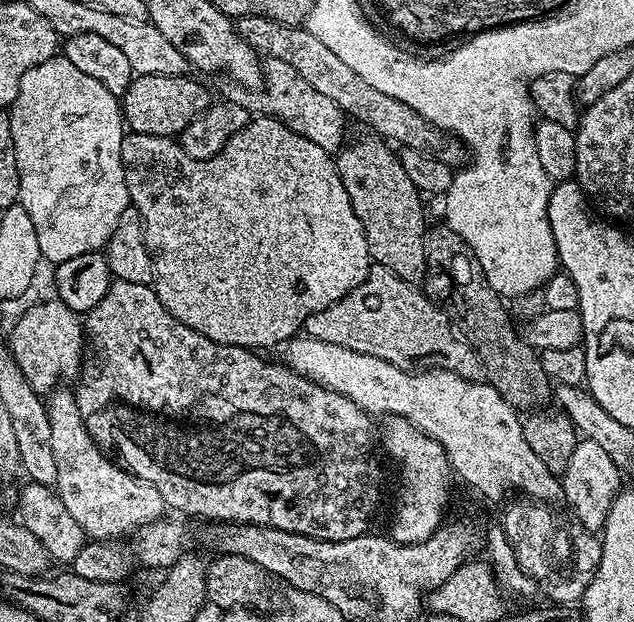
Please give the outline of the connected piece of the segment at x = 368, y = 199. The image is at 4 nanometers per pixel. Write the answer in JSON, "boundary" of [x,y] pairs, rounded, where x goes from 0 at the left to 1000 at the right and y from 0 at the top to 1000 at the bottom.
{"boundary":[[[585,220],[568,222],[557,235],[544,233],[528,249],[530,275],[552,315],[552,328],[558,328],[565,354],[571,354],[585,420],[615,431],[642,453],[667,455],[675,420],[669,404],[672,362],[669,331],[662,326],[666,309],[640,283],[629,246],[618,243],[620,236],[606,222]]]}

